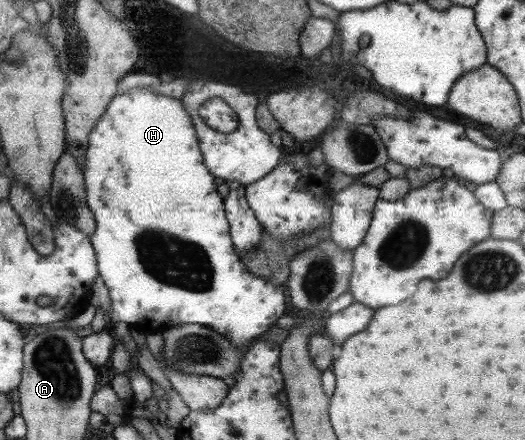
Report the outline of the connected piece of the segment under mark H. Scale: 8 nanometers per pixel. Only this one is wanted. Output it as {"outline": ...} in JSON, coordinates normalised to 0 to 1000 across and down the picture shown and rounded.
{"outline":[[[257,202],[240,214],[221,216],[173,302],[166,336],[166,368],[160,370],[156,389],[164,405],[166,464],[183,502],[183,523],[175,527],[173,550],[187,577],[189,632],[198,634],[213,682],[213,707],[202,714],[206,725],[219,734],[238,732],[288,755],[309,755],[324,741],[347,736],[389,739],[430,761],[442,775],[442,784],[461,791],[503,759],[533,718],[545,714],[545,666],[541,666],[545,645],[526,648],[509,630],[488,627],[455,589],[455,575],[448,568],[446,548],[440,543],[430,459],[423,459],[423,445],[411,432],[410,398],[394,382],[379,330],[370,268],[362,264],[343,227],[310,218],[309,211],[297,211],[290,202]]]}

